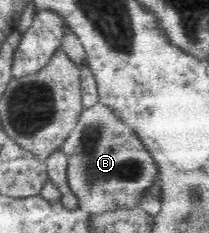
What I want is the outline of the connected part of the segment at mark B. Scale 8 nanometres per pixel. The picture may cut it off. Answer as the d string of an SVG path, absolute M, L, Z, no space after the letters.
M99 102L84 109L76 127L69 133L61 149L68 159L67 183L78 198L78 206L89 214L103 214L119 208L125 210L139 207L143 194L159 174L159 167L141 141L141 137L121 120L113 107Z

